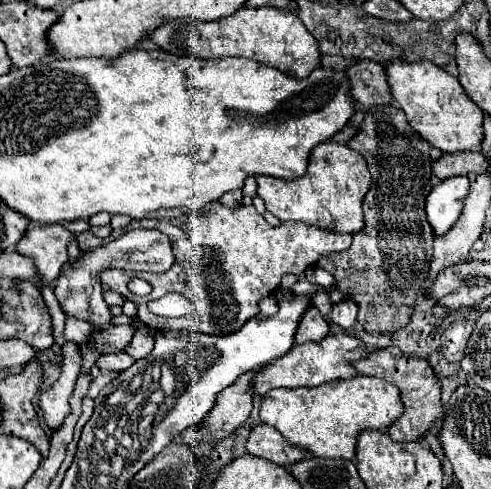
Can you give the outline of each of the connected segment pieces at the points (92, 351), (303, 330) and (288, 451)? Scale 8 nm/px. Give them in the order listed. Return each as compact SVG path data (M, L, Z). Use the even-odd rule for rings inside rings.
M90 344L79 345L80 351L82 353L82 369L80 375L88 370L95 364L96 360L99 358L100 353Z
M310 307L296 331L296 343L308 343L308 341L322 341L330 333L328 323L324 321L320 311L316 307Z
M260 423L252 429L246 449L250 455L264 457L268 461L274 461L276 465L286 465L286 467L302 461L306 455L306 449L290 445L284 439L284 435L278 433L278 429L264 425L264 423Z

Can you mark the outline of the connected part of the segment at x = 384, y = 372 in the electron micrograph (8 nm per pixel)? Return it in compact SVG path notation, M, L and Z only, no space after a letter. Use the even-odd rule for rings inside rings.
M386 347L386 349L378 349L374 353L370 353L366 359L360 359L354 363L356 371L360 375L370 375L370 377L380 377L384 381L394 383L396 387L400 387L402 391L402 401L406 405L406 411L402 417L398 417L398 421L394 421L388 427L388 435L394 441L400 443L410 443L410 441L418 441L434 423L436 419L442 415L442 387L440 381L434 373L434 369L430 367L428 359L422 357L414 357L414 355L404 355L402 351L394 349L394 347Z

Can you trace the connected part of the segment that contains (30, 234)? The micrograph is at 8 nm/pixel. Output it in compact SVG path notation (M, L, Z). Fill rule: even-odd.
M44 225L28 229L16 245L16 251L30 257L34 261L38 277L44 281L44 285L50 285L68 263L66 249L72 239L74 235L60 225Z

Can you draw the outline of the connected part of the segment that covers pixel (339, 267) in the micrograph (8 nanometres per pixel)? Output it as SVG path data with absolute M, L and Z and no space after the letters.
M392 105L378 107L378 109L366 109L364 123L360 125L360 131L350 139L348 147L358 151L366 163L368 171L372 175L370 191L364 197L364 229L354 233L354 241L350 249L334 255L324 255L316 261L318 267L326 269L334 275L336 287L350 295L352 301L360 307L358 311L358 323L364 327L364 331L376 331L376 333L394 333L410 323L410 317L414 313L414 305L418 301L418 293L422 289L422 281L426 281L426 265L430 265L430 249L434 243L434 233L430 231L430 223L426 221L424 213L424 201L432 189L430 175L430 145L408 125L408 119L402 109L396 109Z

